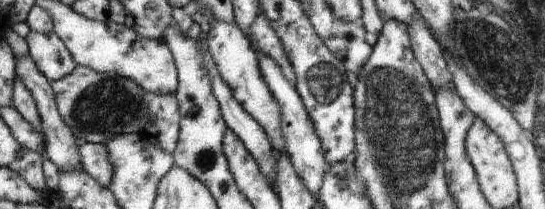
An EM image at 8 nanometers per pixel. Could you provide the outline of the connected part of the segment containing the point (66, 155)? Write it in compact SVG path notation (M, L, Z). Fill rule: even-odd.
M30 54L16 56L16 77L24 83L24 86L35 100L37 111L42 121L40 128L44 135L45 155L58 167L59 171L70 169L83 170L80 164L80 153L78 150L80 142L77 141L72 130L63 121L54 94L54 85L39 71Z

